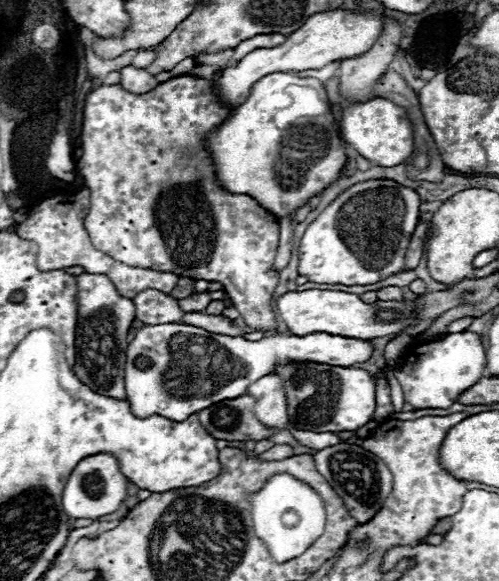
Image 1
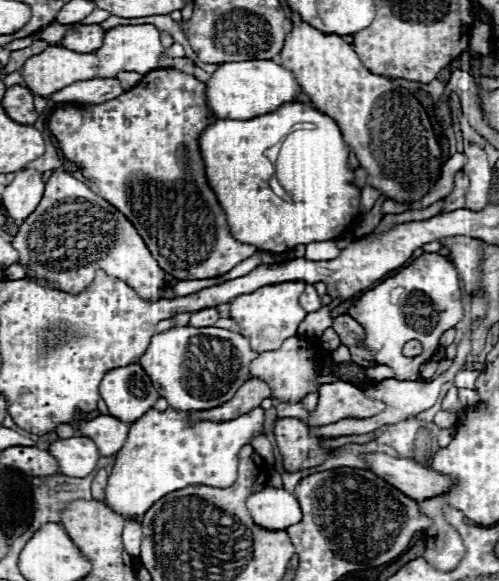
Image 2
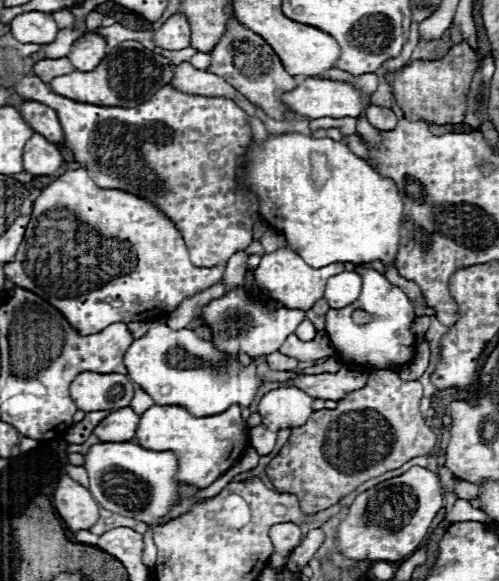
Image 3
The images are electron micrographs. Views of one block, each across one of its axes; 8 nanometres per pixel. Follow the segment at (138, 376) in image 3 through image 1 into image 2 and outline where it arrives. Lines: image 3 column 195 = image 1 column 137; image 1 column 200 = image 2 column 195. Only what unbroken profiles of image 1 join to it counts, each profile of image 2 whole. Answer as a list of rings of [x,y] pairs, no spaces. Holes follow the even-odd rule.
[[[182,326],[182,328],[170,328],[166,332],[154,334],[148,350],[140,356],[138,364],[150,376],[158,394],[166,398],[172,408],[188,412],[188,410],[208,410],[208,408],[216,408],[228,402],[236,394],[236,390],[248,380],[248,364],[256,356],[258,352],[250,348],[250,342],[236,332],[214,328],[214,326],[208,326],[208,328]]]

